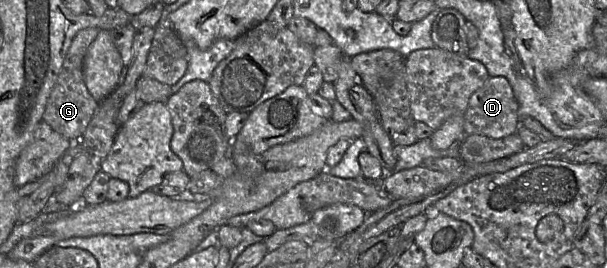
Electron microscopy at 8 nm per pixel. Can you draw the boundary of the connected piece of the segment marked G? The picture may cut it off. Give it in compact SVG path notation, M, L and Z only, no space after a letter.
M93 27L85 28L74 36L43 114L44 122L72 142L82 138L98 107L98 102L92 97L85 85L83 63L85 54L99 30Z

